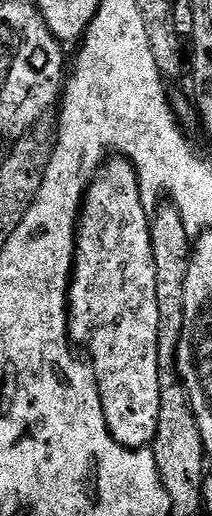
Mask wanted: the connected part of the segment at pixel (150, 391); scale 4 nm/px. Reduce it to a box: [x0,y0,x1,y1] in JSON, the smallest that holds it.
[68,158,160,448]

